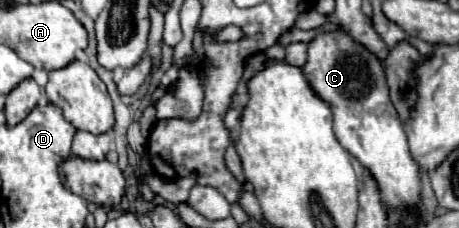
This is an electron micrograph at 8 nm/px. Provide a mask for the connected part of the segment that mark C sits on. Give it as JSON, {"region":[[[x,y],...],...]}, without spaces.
{"region":[[[341,29],[317,33],[307,45],[309,51],[303,75],[315,93],[331,105],[333,131],[339,143],[371,171],[387,207],[417,205],[421,173],[409,153],[403,123],[389,101],[389,87],[381,59]]]}

